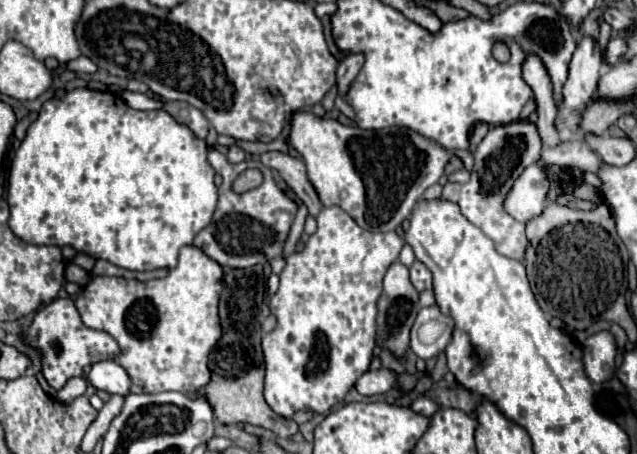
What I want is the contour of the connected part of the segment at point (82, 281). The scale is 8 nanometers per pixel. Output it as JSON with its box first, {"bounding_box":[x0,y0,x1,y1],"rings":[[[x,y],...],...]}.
{"bounding_box":[65,263,90,286],"rings":[[[70,263],[69,266],[67,266],[67,270],[65,270],[65,280],[67,280],[67,282],[77,283],[80,286],[87,284],[89,277],[90,275],[87,271],[79,268],[79,266],[75,266],[73,263]]]}

